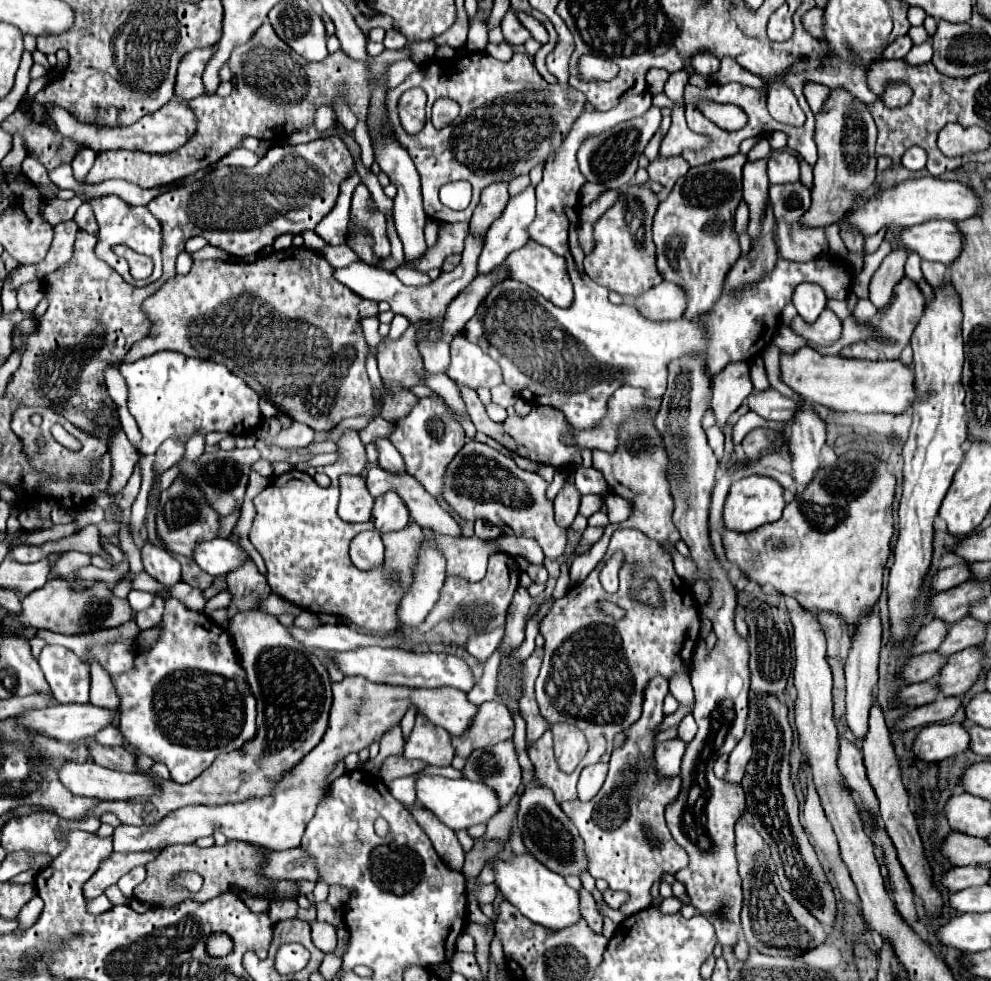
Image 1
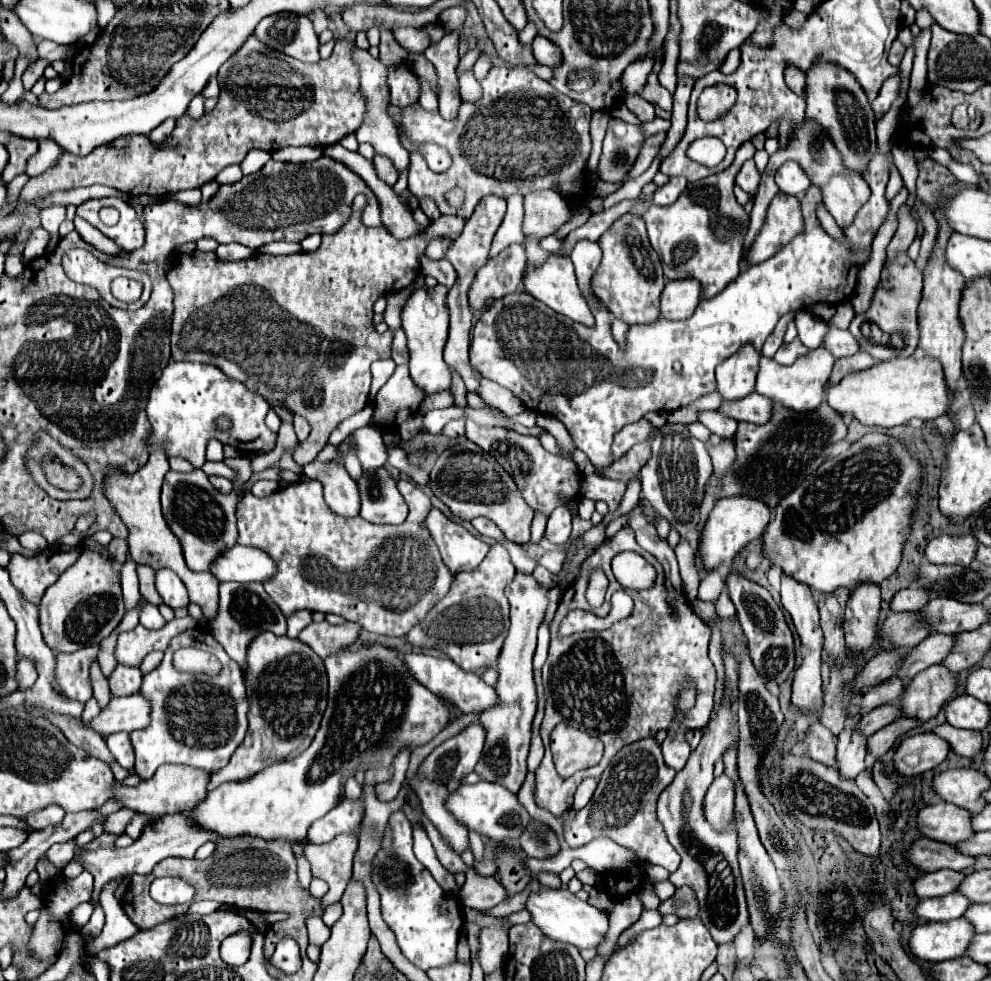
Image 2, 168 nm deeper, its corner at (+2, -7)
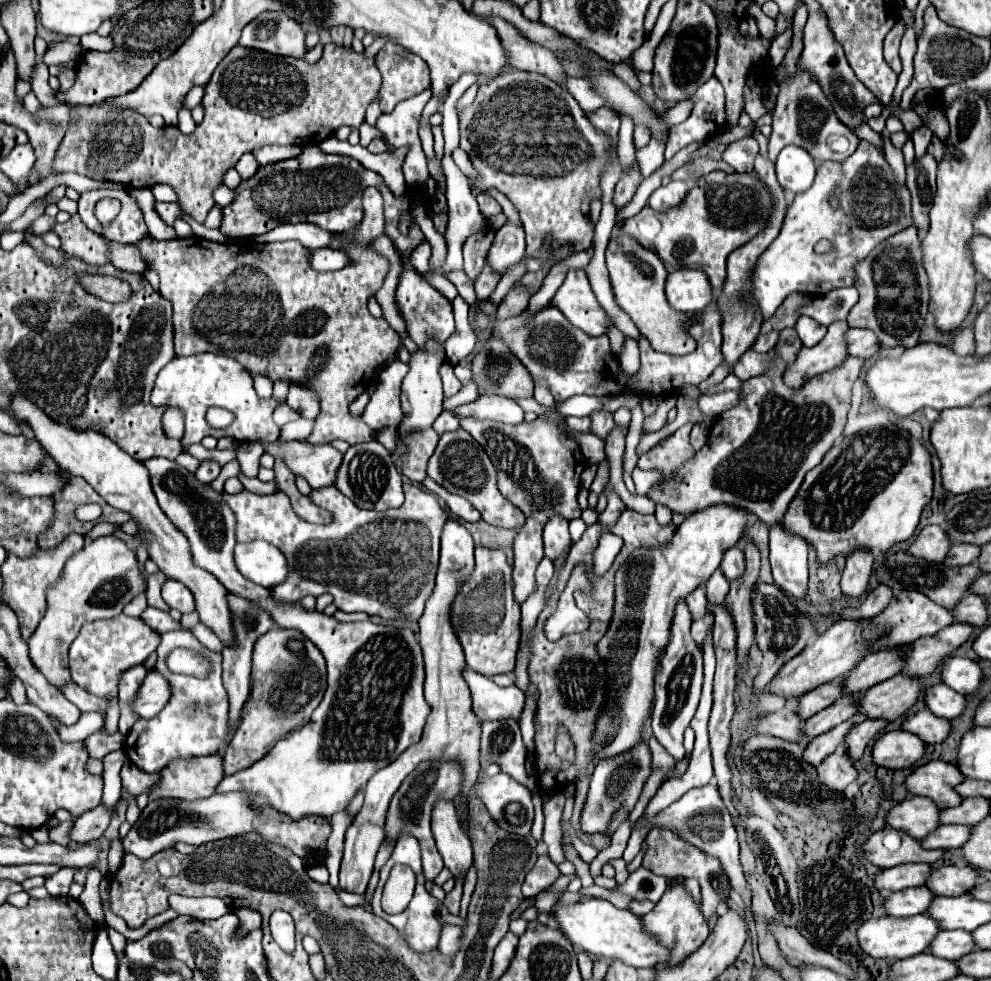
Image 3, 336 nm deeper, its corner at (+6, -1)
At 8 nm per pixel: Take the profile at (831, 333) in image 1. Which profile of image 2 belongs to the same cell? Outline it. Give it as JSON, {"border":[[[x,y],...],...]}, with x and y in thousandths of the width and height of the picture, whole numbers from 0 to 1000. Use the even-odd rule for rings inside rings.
{"border":[[[837,332],[830,355],[835,355],[843,365],[861,363],[863,359],[867,359],[867,353],[863,345],[857,340],[857,336],[847,336],[843,332]]]}

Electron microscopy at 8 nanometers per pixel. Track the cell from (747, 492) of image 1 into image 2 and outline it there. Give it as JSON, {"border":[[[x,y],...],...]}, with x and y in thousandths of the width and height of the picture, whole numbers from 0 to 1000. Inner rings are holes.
{"border":[[[758,506],[726,508],[721,518],[717,520],[715,530],[713,530],[709,544],[707,544],[705,565],[711,573],[711,579],[713,581],[724,579],[732,571],[740,571],[750,557],[754,557],[758,550],[766,548],[772,542],[772,538],[778,532],[778,526],[780,526],[780,518],[766,508],[758,508]]]}

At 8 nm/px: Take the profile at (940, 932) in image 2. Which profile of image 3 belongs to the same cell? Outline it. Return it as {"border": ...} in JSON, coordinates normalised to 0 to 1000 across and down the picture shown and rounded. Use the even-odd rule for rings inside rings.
{"border":[[[925,932],[919,936],[891,934],[891,936],[873,938],[873,942],[869,942],[865,948],[865,960],[867,960],[867,966],[881,977],[909,979],[909,977],[917,977],[933,970],[937,964],[937,958],[941,958],[941,952],[946,950],[948,950],[946,940],[937,932]]]}

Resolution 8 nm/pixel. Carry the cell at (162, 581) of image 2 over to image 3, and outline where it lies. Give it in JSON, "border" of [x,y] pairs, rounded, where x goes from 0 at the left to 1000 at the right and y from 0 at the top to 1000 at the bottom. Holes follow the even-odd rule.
{"border":[[[169,591],[164,597],[164,612],[171,616],[171,620],[181,622],[183,626],[195,624],[197,622],[197,612],[195,606],[183,597],[179,591]]]}

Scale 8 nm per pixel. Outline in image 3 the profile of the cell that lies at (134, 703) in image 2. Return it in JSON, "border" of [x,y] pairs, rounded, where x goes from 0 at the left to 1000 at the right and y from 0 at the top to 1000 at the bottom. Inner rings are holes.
{"border":[[[150,683],[148,691],[142,699],[142,705],[138,707],[138,714],[136,714],[138,728],[148,734],[156,732],[173,712],[171,699],[173,697],[164,691],[164,687],[160,687],[158,683]]]}

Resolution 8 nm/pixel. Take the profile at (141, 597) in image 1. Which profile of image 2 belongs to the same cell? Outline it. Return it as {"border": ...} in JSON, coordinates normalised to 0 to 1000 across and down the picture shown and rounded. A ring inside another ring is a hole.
{"border":[[[150,614],[142,616],[142,620],[140,620],[140,634],[146,640],[152,640],[152,642],[160,642],[162,638],[166,638],[166,632],[160,626],[160,620],[154,618],[154,616],[150,616]]]}

